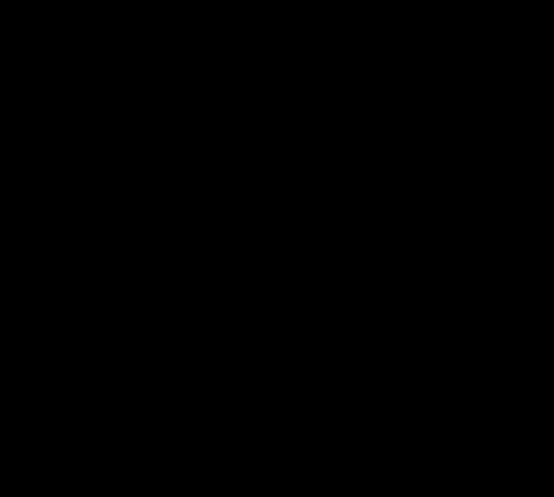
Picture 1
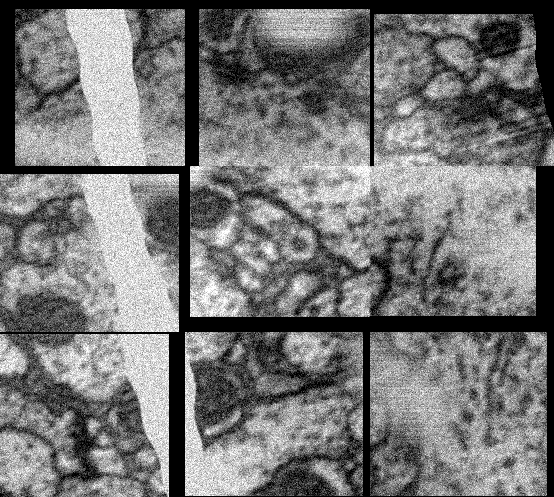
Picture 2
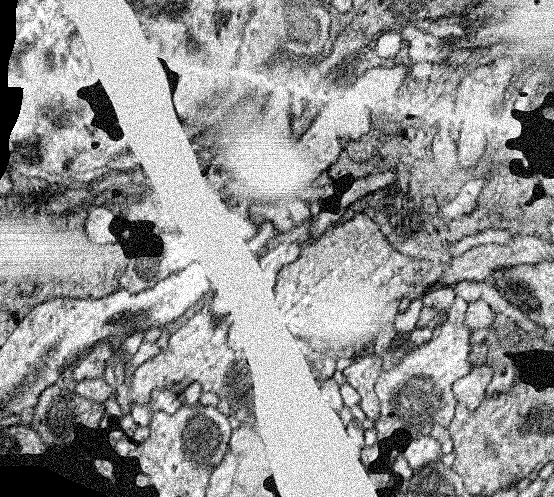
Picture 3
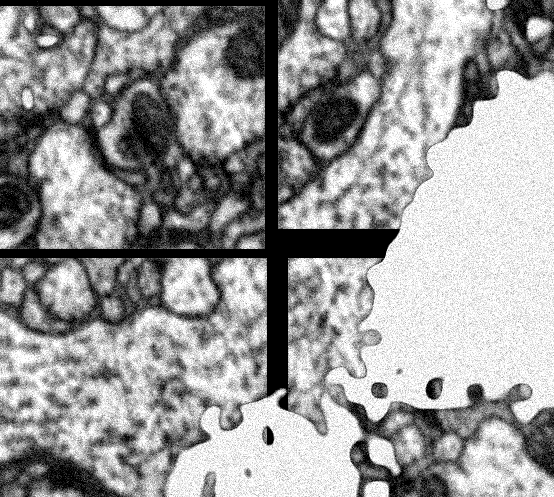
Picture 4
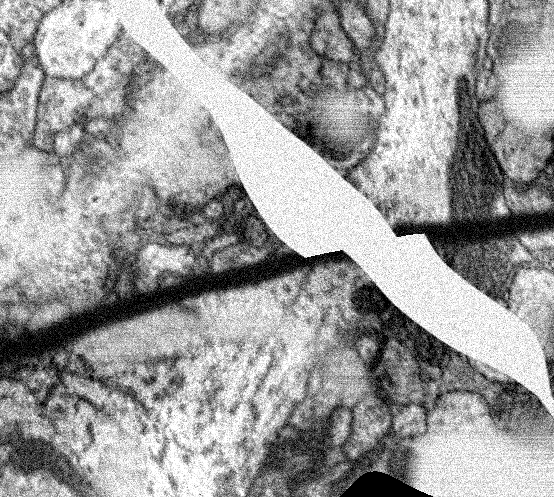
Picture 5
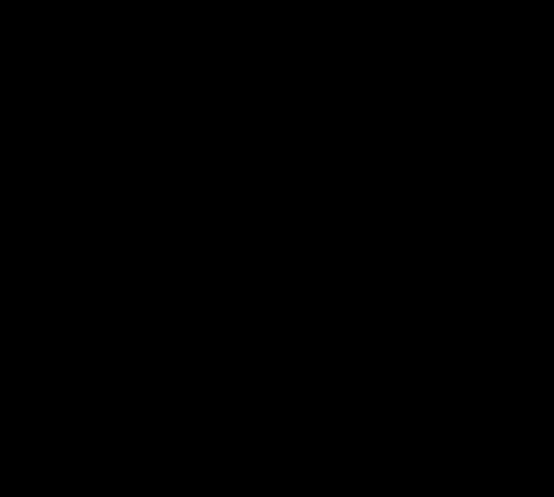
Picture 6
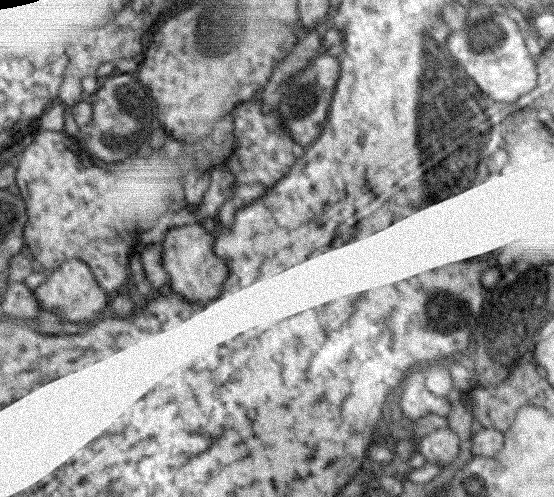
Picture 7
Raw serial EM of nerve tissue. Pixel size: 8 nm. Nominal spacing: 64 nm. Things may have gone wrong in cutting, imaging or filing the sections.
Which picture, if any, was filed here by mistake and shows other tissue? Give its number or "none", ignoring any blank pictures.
3

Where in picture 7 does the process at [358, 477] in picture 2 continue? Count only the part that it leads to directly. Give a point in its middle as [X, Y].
[19, 305]

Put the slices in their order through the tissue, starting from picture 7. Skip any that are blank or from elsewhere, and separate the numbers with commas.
7, 4, 5, 2

